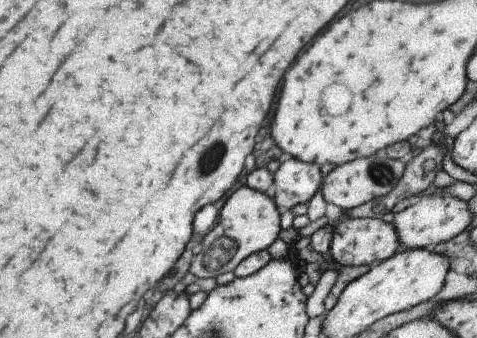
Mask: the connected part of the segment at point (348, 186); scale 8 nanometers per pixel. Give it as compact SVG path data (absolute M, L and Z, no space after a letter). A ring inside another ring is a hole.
M382 149L366 158L357 158L336 166L324 178L324 183L321 184L321 191L324 195L324 200L327 203L336 204L342 210L347 210L351 213L357 211L357 208L365 202L377 199L382 195L388 194L402 178L405 169L405 162L398 159L391 159L387 155L387 150Z

